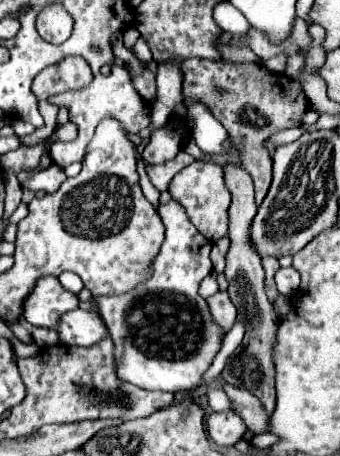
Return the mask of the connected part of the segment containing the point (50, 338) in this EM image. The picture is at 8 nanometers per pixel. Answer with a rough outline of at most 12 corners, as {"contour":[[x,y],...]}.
{"contour":[[32,328],[34,344],[54,346],[58,334],[54,328]]}

